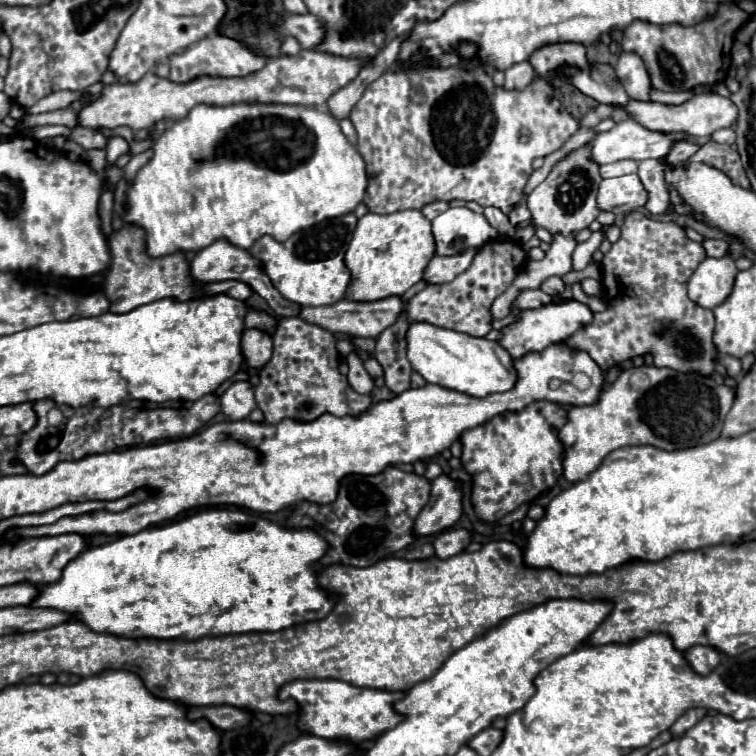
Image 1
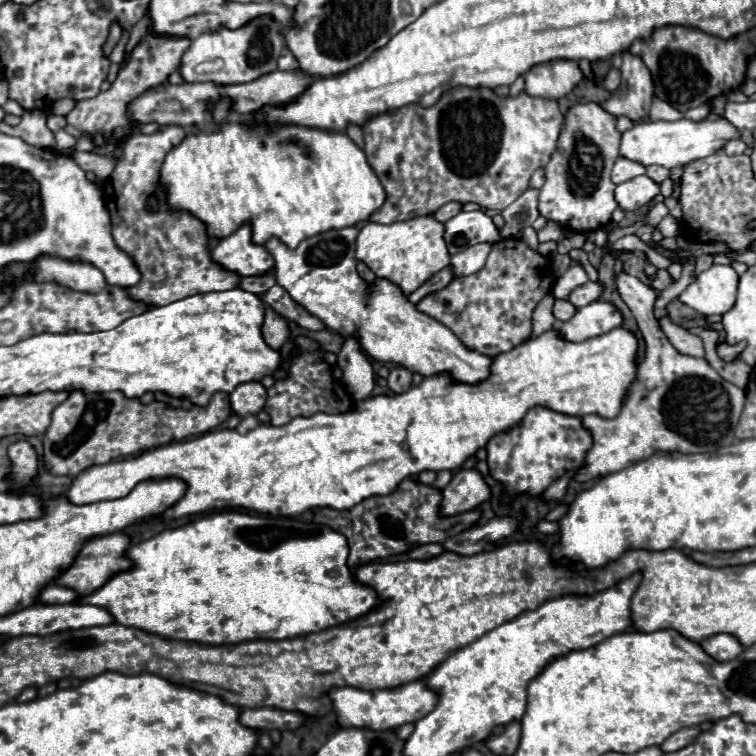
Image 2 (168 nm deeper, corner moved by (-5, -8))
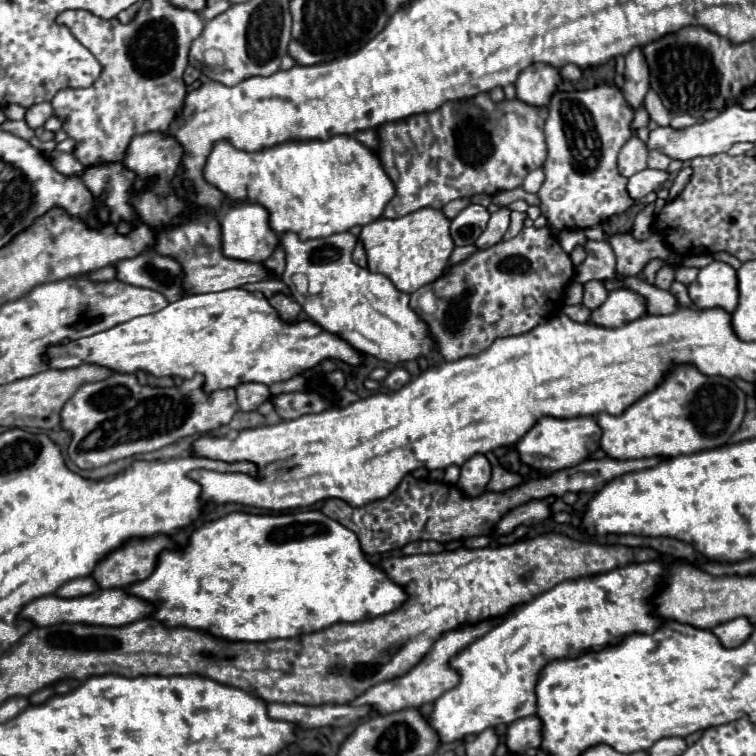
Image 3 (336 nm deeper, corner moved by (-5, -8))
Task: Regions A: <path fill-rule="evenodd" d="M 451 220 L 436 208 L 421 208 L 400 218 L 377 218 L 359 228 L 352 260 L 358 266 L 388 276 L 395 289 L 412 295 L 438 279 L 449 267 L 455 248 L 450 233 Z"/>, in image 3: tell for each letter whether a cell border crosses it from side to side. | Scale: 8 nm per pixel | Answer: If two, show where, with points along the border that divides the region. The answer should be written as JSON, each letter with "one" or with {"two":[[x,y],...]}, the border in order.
{"A":{"two":[[358,237],[365,251],[367,268]]}}

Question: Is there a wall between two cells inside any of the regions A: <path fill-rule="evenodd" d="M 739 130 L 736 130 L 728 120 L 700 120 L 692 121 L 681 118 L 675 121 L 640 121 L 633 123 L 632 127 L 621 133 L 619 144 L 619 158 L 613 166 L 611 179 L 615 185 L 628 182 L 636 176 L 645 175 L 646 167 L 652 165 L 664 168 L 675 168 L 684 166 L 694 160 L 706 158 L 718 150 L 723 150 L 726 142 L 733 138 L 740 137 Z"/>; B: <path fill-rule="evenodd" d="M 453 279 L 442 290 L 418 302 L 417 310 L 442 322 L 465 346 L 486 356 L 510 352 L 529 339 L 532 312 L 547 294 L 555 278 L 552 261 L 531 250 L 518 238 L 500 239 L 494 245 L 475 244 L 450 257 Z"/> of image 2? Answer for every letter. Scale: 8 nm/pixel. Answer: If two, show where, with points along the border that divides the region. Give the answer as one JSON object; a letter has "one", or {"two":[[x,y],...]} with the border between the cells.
{"A":{"two":[[619,157],[631,159],[645,167]]},"B":{"two":[[491,245],[483,265],[477,271],[470,275],[453,278]]}}

